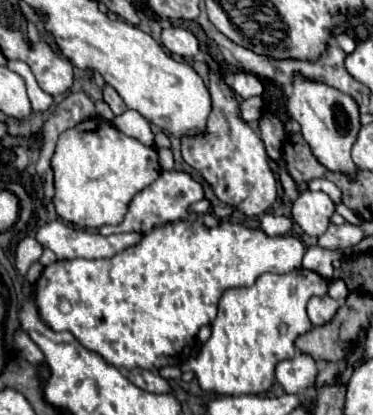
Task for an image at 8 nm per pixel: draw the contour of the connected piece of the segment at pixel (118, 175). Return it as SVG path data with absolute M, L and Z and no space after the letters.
M90 117L72 129L66 129L52 157L54 171L54 207L56 213L82 229L118 225L128 211L132 197L160 175L158 155L152 147L120 133L102 117Z

